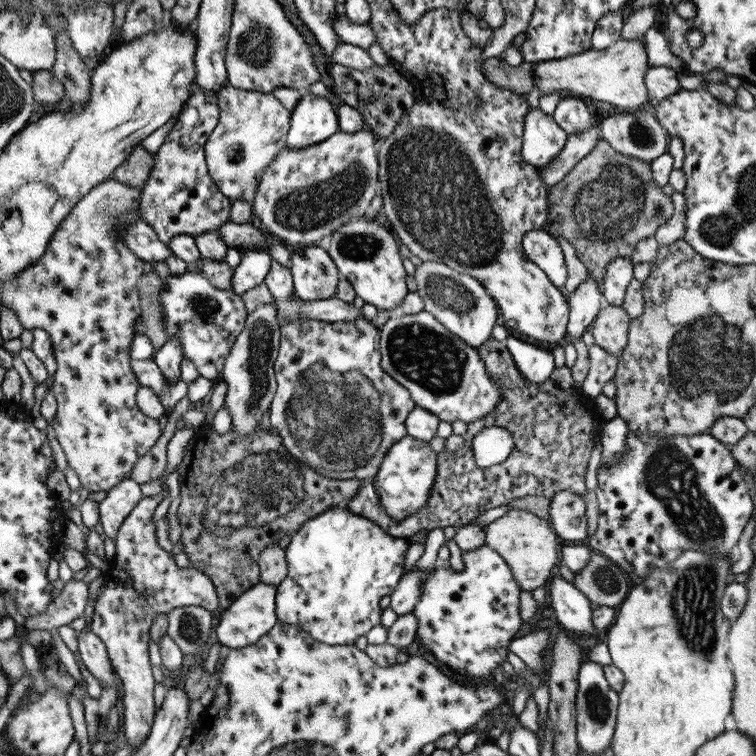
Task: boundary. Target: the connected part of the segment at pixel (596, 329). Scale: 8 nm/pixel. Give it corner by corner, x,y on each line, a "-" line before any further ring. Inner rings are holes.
604,303
591,330
595,344
619,358
628,344
630,322
623,306

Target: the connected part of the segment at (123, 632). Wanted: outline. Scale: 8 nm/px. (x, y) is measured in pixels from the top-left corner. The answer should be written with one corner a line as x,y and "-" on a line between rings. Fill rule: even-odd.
163,495
142,497
138,505
130,512
130,515
123,521
119,532
116,532
115,550
116,554
111,561
111,573
105,577
106,587
99,594
94,605
94,614
92,618
91,632
96,634
107,648
110,663
117,675
121,691
121,699
124,704
124,732
126,744
131,744
134,753
144,739
150,733
150,727
154,722
155,704
154,704
154,685
156,680
152,677
152,665
148,657
149,640
151,639
151,629
154,620
160,614
168,614
174,608
184,608
184,606
202,606
208,612
216,610
219,607
218,593
214,588
212,580
201,572
191,568
178,568
175,562
173,552
167,552
158,545
156,539
156,526
153,522
154,512

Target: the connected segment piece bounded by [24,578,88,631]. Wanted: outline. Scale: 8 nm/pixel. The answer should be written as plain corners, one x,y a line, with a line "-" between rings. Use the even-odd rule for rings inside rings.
73,578
65,584
61,593
52,600
44,614
25,618
24,628
52,631
69,625
84,615
88,603
88,584

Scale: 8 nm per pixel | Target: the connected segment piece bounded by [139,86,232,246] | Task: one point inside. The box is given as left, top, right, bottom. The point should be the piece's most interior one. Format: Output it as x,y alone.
180,197

